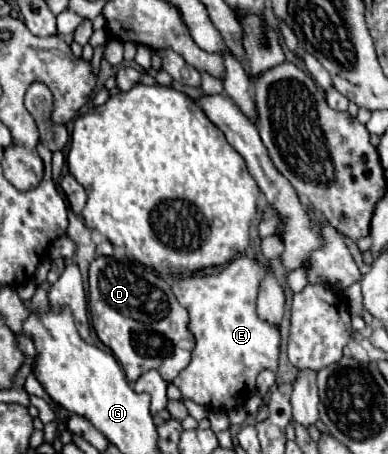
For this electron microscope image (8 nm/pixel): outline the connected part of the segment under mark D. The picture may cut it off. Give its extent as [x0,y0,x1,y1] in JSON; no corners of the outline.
[89,256,195,382]

